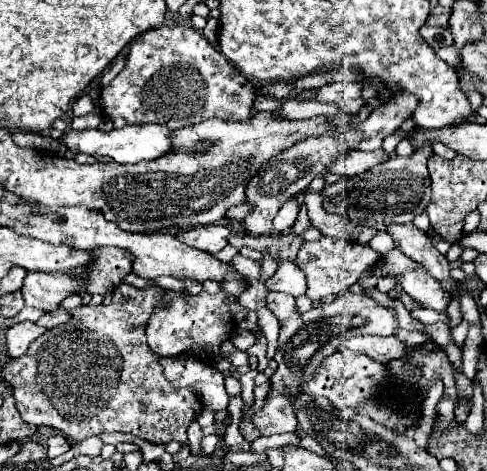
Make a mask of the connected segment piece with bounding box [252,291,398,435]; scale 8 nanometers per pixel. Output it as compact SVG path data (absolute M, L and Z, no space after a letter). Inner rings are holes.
M270 291L266 297L266 307L276 315L280 323L280 337L278 337L278 349L274 355L278 369L270 377L270 391L264 399L262 409L256 411L252 417L256 429L262 435L288 433L298 427L292 399L296 395L302 395L302 385L318 371L322 361L330 353L334 353L348 337L352 335L392 335L394 329L398 327L396 317L386 307L370 299L368 295L342 293L332 303L300 313L296 309L296 301L292 295Z

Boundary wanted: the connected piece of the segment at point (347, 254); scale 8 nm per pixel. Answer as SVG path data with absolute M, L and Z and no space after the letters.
M324 237L320 241L306 241L296 257L296 265L306 273L308 279L306 295L312 301L320 301L326 295L342 293L344 289L348 289L348 285L354 285L358 281L360 273L366 267L372 267L378 261L380 261L380 253L376 253L370 245L358 245L334 237Z

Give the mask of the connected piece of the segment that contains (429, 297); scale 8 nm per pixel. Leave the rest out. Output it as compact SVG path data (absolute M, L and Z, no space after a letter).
M410 269L402 273L402 289L428 309L446 311L448 295L442 291L440 283L428 275L426 269Z

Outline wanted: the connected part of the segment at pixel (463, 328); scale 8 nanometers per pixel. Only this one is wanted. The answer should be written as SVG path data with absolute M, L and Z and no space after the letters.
M462 320L462 322L455 328L450 330L450 337L452 337L452 343L458 347L458 349L462 349L462 345L467 337L469 325L466 321Z

